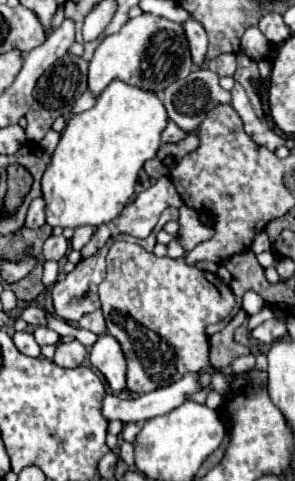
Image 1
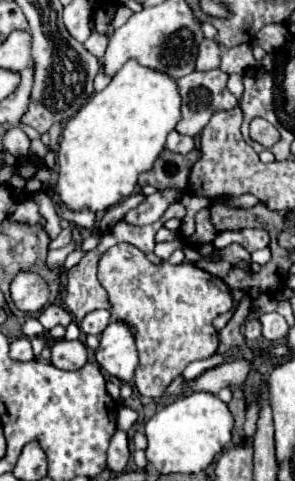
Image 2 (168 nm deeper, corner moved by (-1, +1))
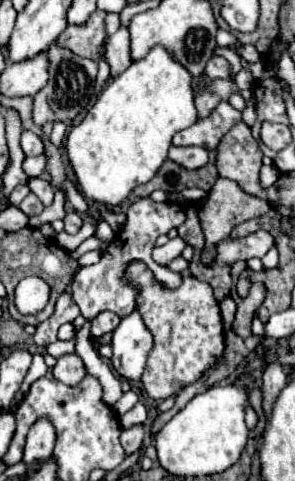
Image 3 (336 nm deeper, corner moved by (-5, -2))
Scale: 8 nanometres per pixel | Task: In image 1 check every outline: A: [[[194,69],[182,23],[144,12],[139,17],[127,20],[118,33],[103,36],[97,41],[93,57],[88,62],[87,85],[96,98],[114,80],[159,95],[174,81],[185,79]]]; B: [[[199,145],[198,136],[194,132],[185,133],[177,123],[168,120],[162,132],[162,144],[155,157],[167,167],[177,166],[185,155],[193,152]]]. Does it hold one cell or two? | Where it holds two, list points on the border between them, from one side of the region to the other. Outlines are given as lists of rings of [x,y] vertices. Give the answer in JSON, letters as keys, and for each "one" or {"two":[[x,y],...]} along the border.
{"A":"one","B":{"two":[[188,133],[176,142],[162,142]]}}

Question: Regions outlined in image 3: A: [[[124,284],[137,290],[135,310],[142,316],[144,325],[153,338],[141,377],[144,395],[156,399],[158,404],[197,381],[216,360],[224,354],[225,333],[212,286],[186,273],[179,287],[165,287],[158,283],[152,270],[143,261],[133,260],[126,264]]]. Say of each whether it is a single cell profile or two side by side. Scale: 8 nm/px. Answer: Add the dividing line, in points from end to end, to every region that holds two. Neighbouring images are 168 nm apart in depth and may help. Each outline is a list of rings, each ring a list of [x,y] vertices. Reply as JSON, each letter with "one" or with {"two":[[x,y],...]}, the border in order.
{"A":"one"}

